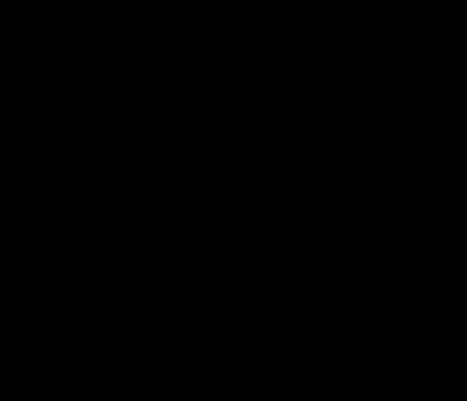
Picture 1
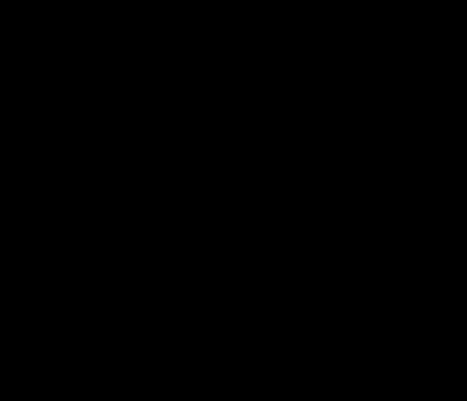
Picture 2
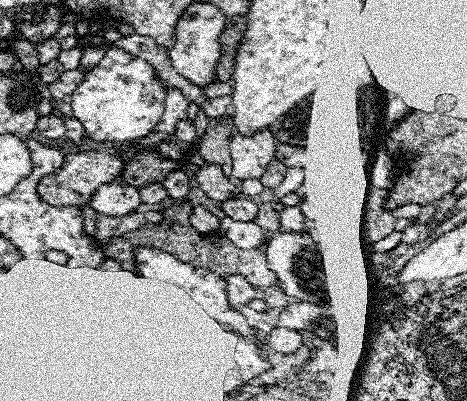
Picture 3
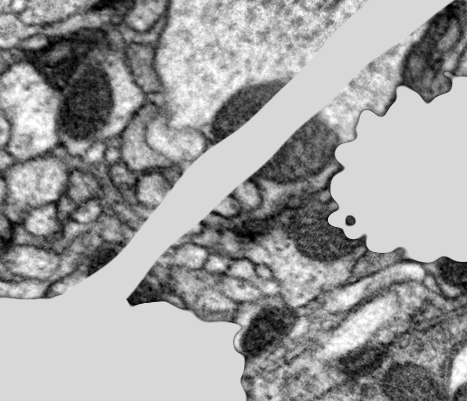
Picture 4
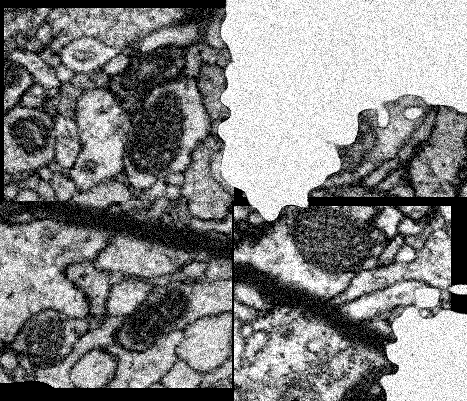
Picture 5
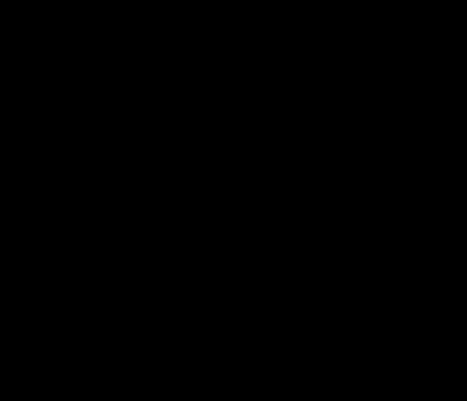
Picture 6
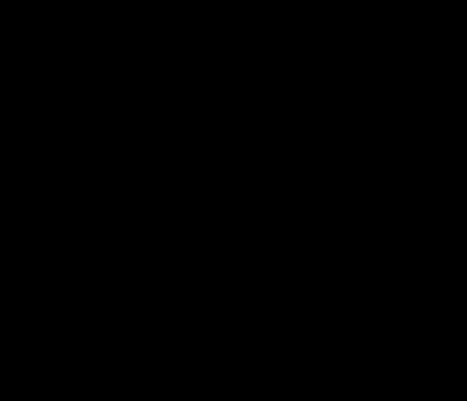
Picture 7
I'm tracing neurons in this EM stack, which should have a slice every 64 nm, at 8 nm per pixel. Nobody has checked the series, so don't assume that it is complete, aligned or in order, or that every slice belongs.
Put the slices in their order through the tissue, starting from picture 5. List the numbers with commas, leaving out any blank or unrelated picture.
5, 4, 3

